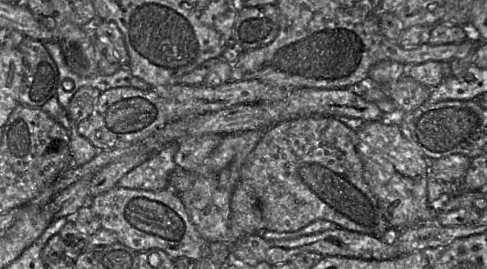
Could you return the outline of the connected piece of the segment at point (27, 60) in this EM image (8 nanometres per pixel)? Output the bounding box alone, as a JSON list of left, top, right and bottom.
[18,37,57,108]

